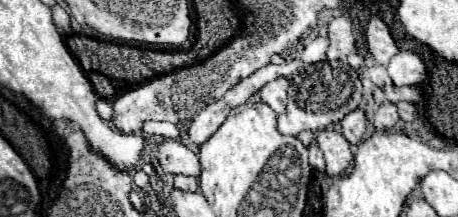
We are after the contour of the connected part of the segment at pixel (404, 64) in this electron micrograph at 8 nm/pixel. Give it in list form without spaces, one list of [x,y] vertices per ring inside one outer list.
[[[401,50],[399,54],[395,54],[387,70],[395,86],[417,86],[427,76],[421,56],[407,50]]]

